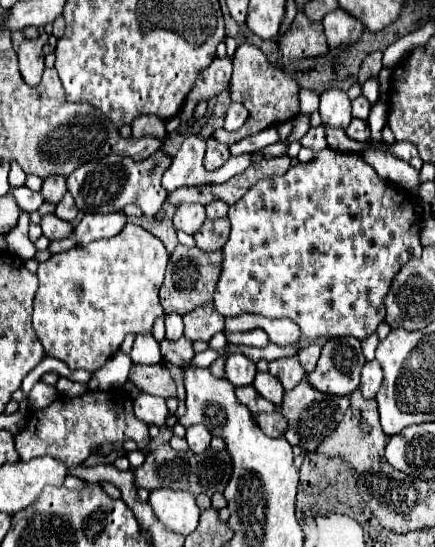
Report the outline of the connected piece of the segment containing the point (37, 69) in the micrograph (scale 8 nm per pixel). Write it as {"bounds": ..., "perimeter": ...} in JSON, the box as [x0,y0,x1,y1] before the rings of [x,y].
{"bounds":[17,36,45,86],"perimeter":[[[41,36],[39,40],[25,40],[17,52],[19,56],[19,70],[23,80],[29,86],[37,86],[41,82],[41,74],[43,74],[43,44],[45,44],[45,36]]]}

